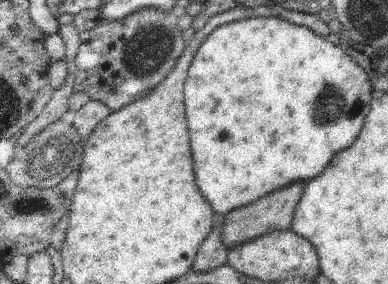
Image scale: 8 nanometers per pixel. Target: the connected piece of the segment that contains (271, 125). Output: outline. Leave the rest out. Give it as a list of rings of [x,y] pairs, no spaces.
[[[257,17],[230,22],[216,28],[209,38],[198,48],[191,63],[185,85],[183,88],[185,115],[191,142],[194,178],[202,198],[212,206],[214,214],[226,216],[233,210],[248,206],[267,194],[280,190],[280,187],[302,182],[308,184],[310,180],[320,176],[330,160],[336,158],[336,154],[348,150],[356,142],[358,134],[364,126],[364,119],[371,108],[372,83],[366,71],[349,55],[342,50],[340,45],[328,42],[326,38],[315,34],[306,26],[296,25],[279,17]]]

